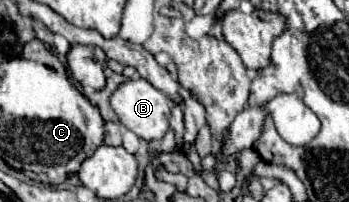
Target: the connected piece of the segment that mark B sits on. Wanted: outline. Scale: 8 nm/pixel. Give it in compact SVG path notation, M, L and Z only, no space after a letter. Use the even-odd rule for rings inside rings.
M139 77L139 79L127 79L125 83L121 83L117 91L111 95L111 107L117 113L119 121L145 141L161 139L169 129L171 99L163 95L159 89L155 89L147 79Z

